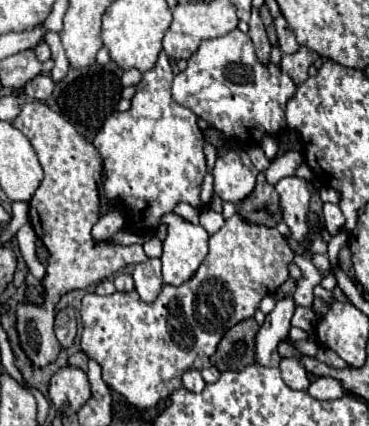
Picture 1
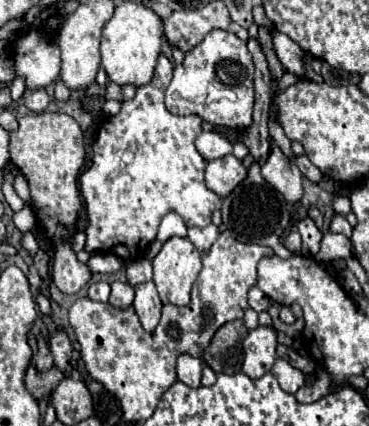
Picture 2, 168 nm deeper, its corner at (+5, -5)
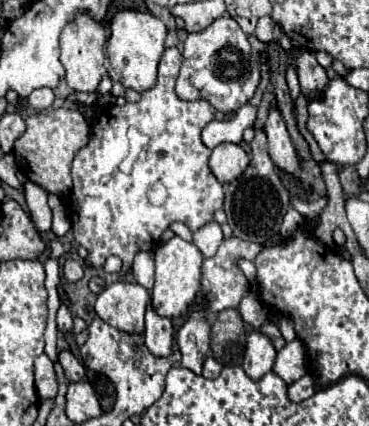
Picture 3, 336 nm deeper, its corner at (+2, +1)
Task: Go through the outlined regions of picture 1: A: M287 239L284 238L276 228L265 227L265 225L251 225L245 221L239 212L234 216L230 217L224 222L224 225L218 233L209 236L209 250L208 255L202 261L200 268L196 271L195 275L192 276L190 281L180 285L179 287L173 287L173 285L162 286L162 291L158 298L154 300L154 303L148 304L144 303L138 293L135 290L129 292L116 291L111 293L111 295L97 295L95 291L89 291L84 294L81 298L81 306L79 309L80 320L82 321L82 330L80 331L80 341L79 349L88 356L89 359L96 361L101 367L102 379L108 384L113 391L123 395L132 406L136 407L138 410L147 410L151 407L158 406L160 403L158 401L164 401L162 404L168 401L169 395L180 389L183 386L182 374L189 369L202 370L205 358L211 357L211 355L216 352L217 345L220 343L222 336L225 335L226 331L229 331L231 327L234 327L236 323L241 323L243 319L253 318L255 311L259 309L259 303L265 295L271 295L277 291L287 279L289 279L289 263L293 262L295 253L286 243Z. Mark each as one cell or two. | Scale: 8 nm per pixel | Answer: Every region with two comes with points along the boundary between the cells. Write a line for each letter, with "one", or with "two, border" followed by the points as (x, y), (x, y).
A: one

